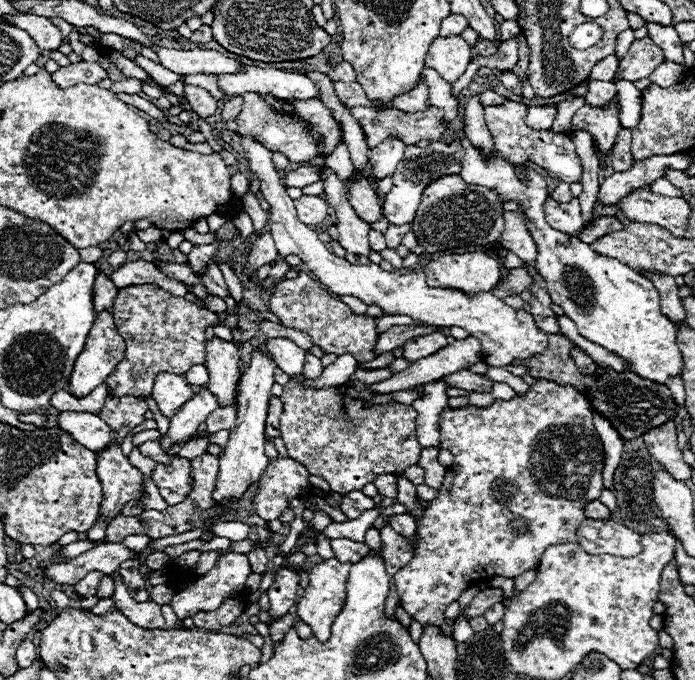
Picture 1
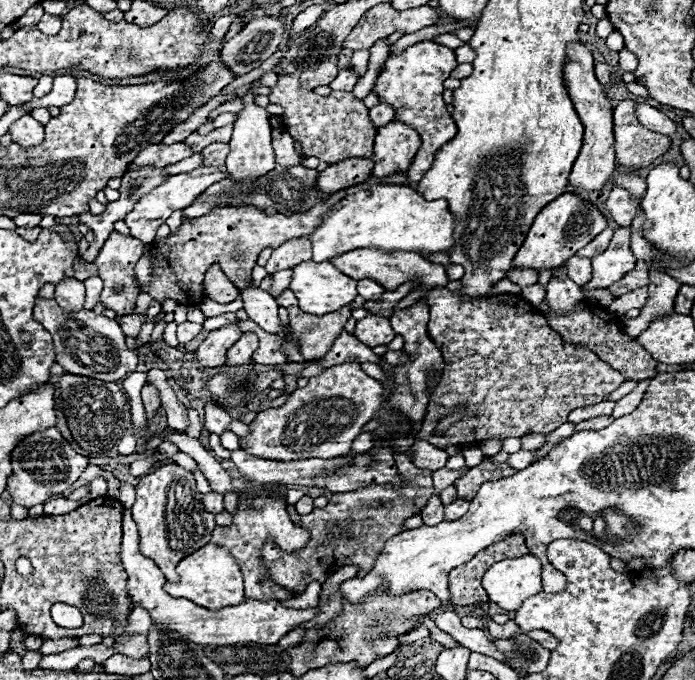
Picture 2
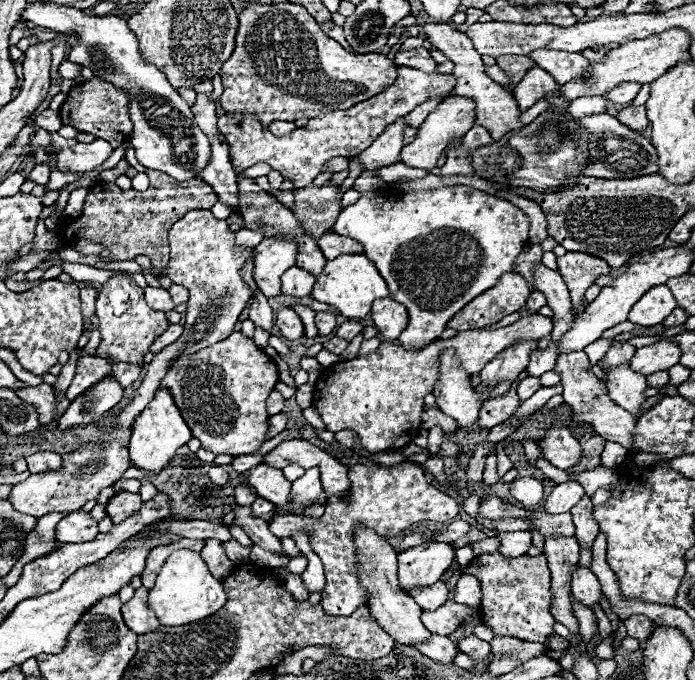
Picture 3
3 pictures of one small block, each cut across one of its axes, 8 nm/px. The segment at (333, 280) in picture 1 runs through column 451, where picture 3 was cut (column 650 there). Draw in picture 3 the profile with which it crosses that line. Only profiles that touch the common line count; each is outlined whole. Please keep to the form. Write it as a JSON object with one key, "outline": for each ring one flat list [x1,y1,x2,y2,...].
{"outline":[[666,284,654,286,648,290,630,310,628,320,640,326,656,326,660,324,672,310,676,308,676,300]]}

